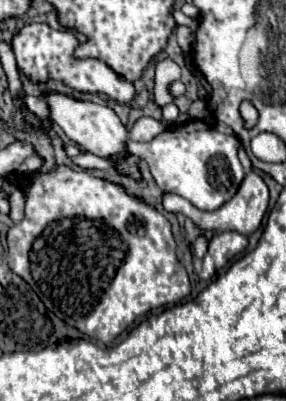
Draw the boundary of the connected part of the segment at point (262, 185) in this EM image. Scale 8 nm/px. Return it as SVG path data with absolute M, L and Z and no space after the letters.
M248 172L246 178L244 178L244 184L240 186L240 192L236 192L236 196L228 204L220 206L214 212L198 210L196 206L192 206L190 202L186 202L186 198L182 198L178 194L172 194L172 192L164 192L162 204L164 204L164 208L168 212L172 212L172 214L184 214L186 218L190 218L202 232L234 230L234 232L240 232L244 236L250 236L260 226L260 222L262 222L262 218L266 214L266 208L268 208L268 186L266 186L266 182L256 172Z

